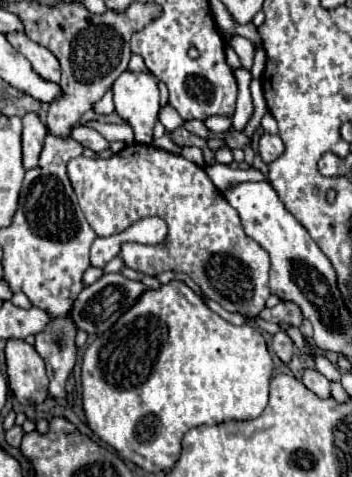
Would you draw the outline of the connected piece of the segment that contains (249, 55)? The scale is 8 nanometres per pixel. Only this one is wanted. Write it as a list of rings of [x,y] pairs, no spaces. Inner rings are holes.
[[[237,35],[237,37],[233,37],[231,47],[233,47],[235,53],[239,55],[241,65],[243,65],[247,71],[251,71],[251,67],[253,67],[253,57],[255,57],[255,47],[253,47],[253,43],[251,43],[249,39]]]

